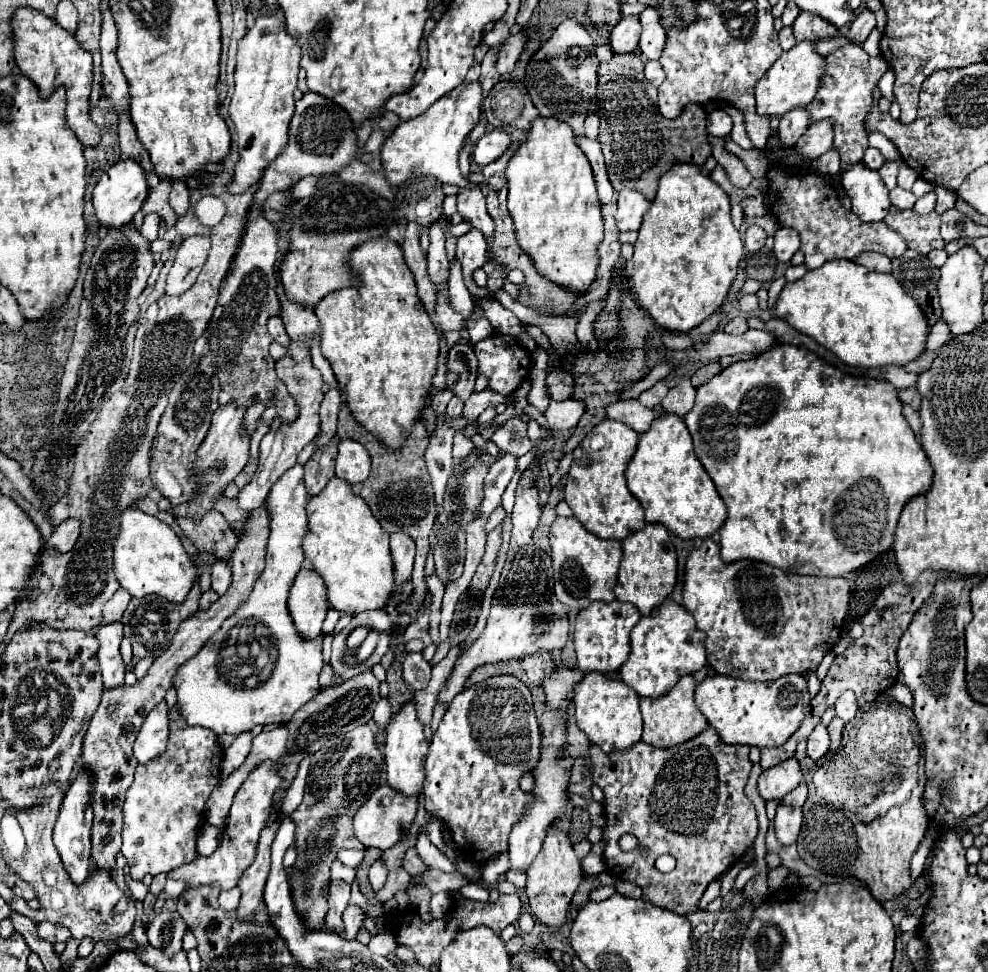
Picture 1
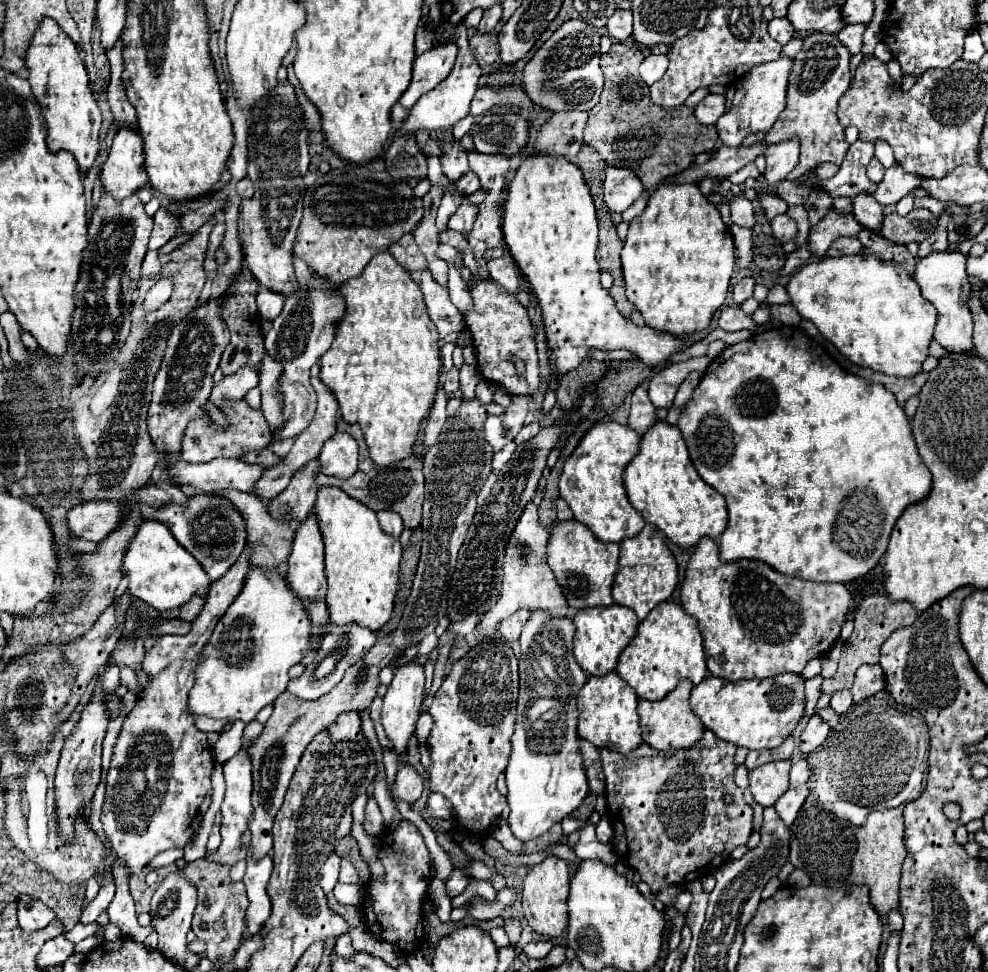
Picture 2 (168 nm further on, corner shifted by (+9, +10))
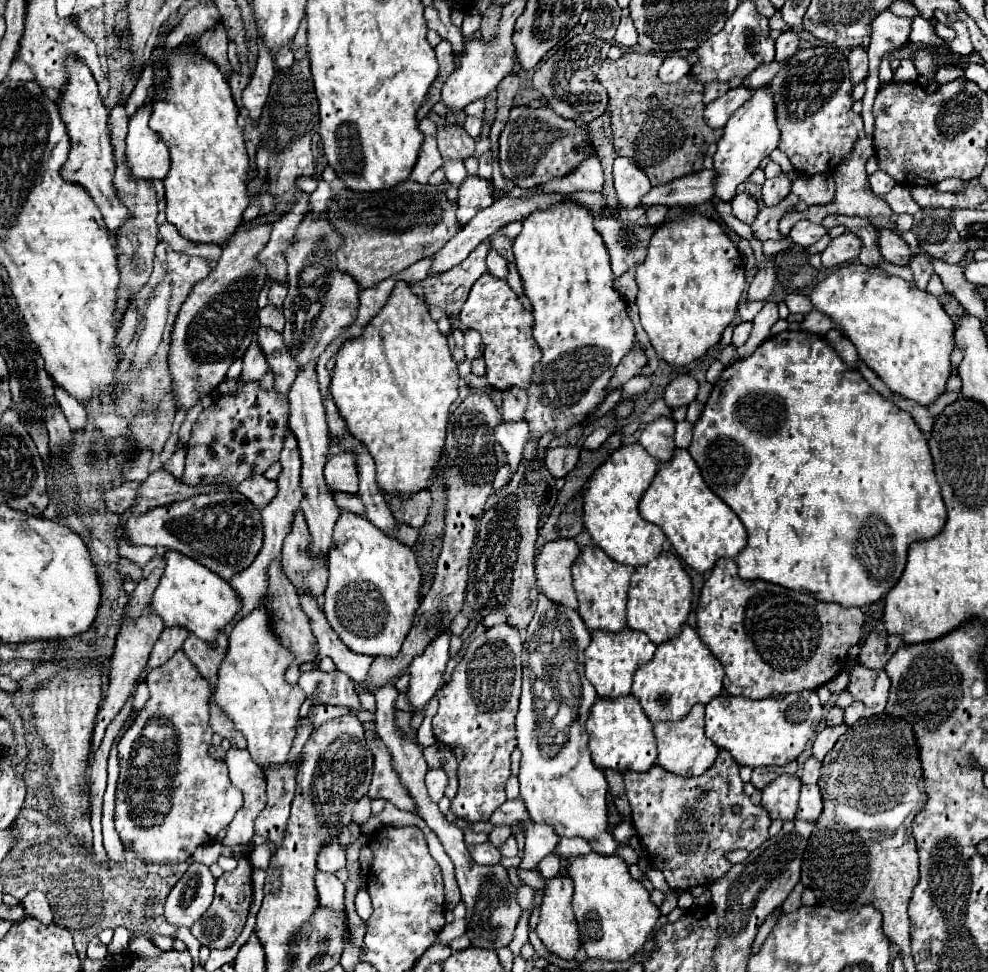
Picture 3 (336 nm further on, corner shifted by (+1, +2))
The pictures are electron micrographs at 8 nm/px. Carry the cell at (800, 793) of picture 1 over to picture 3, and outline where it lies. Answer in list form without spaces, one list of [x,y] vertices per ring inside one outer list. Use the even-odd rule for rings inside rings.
[[[814,757],[806,759],[804,769],[802,769],[802,783],[806,783],[806,785],[816,783],[818,777],[820,777],[820,765],[822,765],[822,763],[820,763],[818,759],[814,759]]]

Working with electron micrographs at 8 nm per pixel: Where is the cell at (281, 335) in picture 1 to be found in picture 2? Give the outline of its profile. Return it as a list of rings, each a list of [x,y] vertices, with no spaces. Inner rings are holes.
[[[266,287],[258,289],[256,303],[258,303],[258,311],[260,311],[264,321],[274,321],[280,315],[282,307],[284,307],[282,295],[278,295],[274,291],[266,291]]]

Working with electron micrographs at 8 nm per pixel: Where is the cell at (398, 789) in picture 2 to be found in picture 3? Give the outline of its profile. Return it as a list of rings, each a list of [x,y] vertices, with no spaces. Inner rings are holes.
[[[430,769],[426,773],[426,787],[430,793],[430,799],[438,803],[444,797],[444,789],[448,785],[448,775],[442,769]]]

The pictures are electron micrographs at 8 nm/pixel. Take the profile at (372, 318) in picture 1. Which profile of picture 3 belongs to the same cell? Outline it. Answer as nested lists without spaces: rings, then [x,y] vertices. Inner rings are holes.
[[[400,281],[388,303],[384,305],[384,309],[366,325],[362,337],[358,339],[352,339],[352,341],[346,341],[342,345],[342,349],[338,351],[336,355],[336,367],[332,371],[332,383],[330,383],[330,393],[334,397],[334,403],[336,407],[340,409],[340,415],[342,419],[346,421],[346,427],[348,431],[352,433],[352,437],[356,437],[360,443],[364,443],[370,451],[370,455],[374,457],[376,461],[376,483],[378,487],[384,491],[384,493],[394,493],[394,495],[402,495],[402,497],[408,497],[408,495],[414,495],[418,491],[424,491],[432,485],[432,477],[434,477],[434,471],[436,471],[436,465],[438,465],[438,459],[442,455],[442,447],[444,447],[444,439],[446,439],[446,425],[448,425],[448,415],[450,415],[450,405],[454,403],[454,399],[458,397],[458,367],[456,367],[456,361],[452,359],[452,351],[448,347],[448,341],[446,341],[446,335],[440,333],[436,321],[430,317],[428,313],[428,307],[422,299],[418,299],[410,285]]]

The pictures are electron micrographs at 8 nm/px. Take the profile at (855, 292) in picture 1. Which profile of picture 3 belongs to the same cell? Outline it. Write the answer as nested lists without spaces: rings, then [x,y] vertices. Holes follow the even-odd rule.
[[[850,263],[828,275],[810,299],[818,311],[840,325],[856,345],[860,359],[876,371],[890,391],[924,407],[946,393],[946,381],[952,375],[950,355],[956,325],[940,301],[914,287],[914,281],[904,281],[862,263]]]

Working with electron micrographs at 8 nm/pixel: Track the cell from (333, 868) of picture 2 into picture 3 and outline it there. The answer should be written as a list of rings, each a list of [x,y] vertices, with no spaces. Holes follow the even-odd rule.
[[[330,839],[322,845],[322,851],[318,853],[318,869],[326,873],[336,873],[346,865],[344,849],[340,847],[338,839]]]

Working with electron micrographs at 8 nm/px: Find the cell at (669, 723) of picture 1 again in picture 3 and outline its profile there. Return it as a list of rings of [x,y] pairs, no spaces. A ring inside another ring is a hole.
[[[698,705],[682,723],[656,723],[654,725],[658,741],[658,765],[666,771],[682,777],[704,775],[718,757],[718,747],[704,735],[704,707]]]

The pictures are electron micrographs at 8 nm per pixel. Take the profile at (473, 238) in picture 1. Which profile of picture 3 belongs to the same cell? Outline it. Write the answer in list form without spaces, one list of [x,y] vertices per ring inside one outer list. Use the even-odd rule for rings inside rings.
[[[468,175],[458,189],[458,221],[466,225],[478,211],[494,203],[494,187],[490,179],[480,175]]]

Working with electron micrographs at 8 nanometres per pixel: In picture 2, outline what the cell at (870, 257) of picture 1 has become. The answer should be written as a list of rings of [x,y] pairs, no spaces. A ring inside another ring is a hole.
[[[840,237],[832,243],[828,255],[830,257],[840,257],[840,255],[860,255],[864,251],[862,243],[858,237]]]

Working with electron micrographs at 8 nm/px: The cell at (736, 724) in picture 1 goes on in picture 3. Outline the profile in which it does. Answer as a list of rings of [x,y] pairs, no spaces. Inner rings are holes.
[[[816,691],[790,693],[782,699],[750,701],[732,695],[720,695],[706,705],[706,735],[726,749],[738,765],[768,767],[786,765],[796,761],[804,751],[808,739],[814,735],[816,725],[822,719],[822,705]]]

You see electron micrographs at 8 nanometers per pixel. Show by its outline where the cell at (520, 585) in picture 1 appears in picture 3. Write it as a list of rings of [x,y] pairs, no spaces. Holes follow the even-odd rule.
[[[560,539],[550,541],[540,549],[536,557],[536,577],[538,577],[538,591],[548,595],[552,601],[578,607],[576,593],[572,587],[572,565],[574,559],[580,557],[580,547],[574,539]]]

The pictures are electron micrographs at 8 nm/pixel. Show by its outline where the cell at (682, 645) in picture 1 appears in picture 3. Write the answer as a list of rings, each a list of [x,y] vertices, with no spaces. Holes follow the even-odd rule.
[[[686,625],[680,635],[668,643],[658,645],[654,659],[634,673],[632,695],[640,701],[652,723],[680,721],[696,703],[708,705],[714,697],[718,697],[722,693],[722,679],[724,669],[720,667],[718,659],[702,643],[700,635],[690,625]]]

